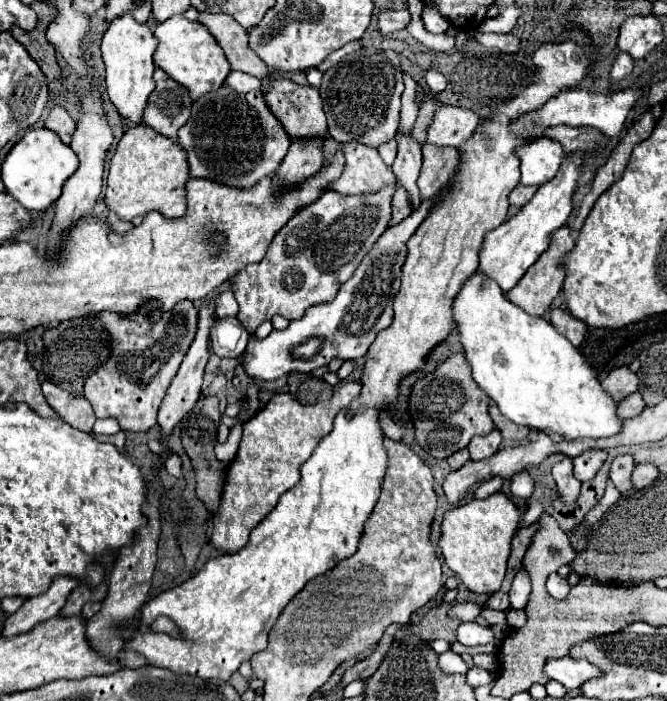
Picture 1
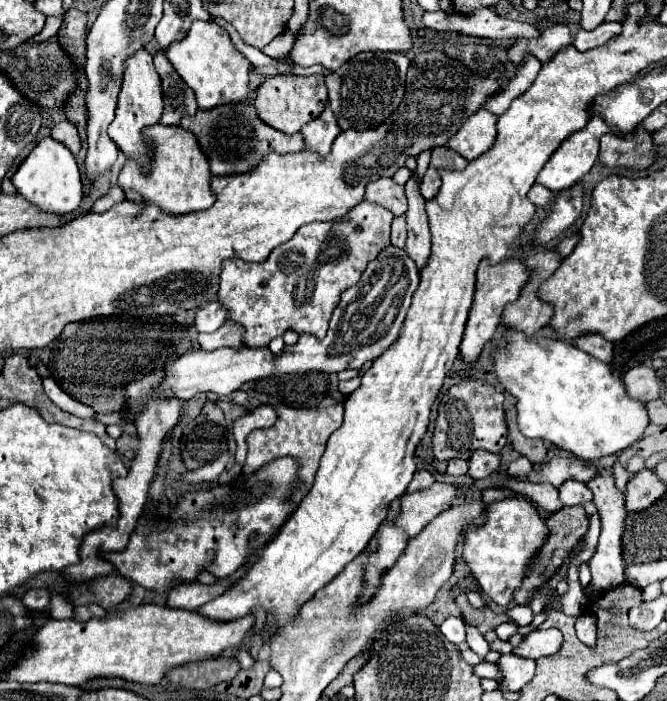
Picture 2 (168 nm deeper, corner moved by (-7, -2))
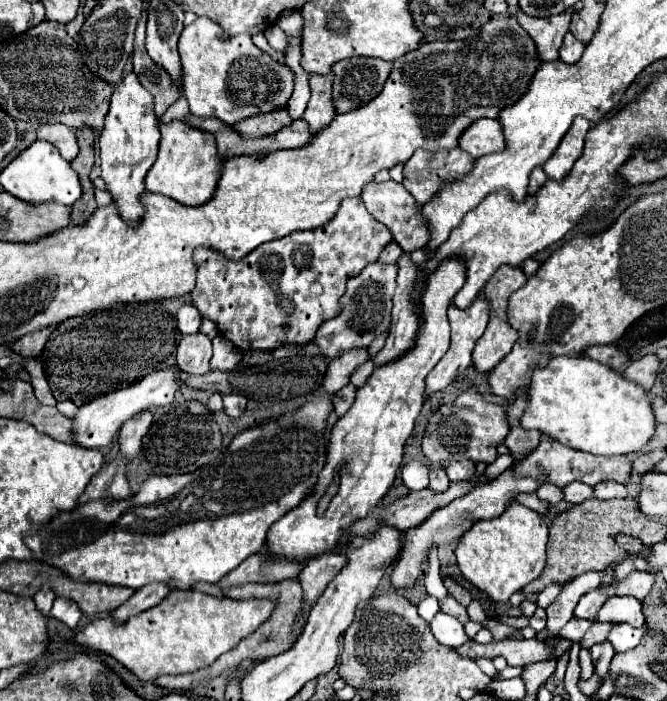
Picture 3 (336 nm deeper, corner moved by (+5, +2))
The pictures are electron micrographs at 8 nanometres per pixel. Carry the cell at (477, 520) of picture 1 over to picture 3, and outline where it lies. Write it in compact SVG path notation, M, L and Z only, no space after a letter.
M512 501L502 515L476 521L460 537L456 547L458 567L462 575L490 599L508 601L510 595L518 593L524 585L542 573L546 561L546 541L548 525L544 519L536 511L520 505L518 501Z

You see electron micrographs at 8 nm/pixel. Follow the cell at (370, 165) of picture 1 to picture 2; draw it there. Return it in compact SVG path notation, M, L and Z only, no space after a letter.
M380 177L378 181L368 183L368 187L366 187L366 201L386 207L396 217L406 215L406 209L408 209L404 187L396 185L388 177Z

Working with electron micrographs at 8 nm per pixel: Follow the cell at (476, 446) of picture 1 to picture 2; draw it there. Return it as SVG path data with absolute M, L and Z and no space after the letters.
M480 449L480 451L474 451L474 455L470 457L468 463L470 463L468 475L478 481L478 479L488 477L490 473L494 473L500 467L500 455Z

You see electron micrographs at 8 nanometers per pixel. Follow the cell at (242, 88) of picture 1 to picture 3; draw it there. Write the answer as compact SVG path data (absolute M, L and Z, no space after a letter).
M272 25L272 27L268 27L268 31L264 31L264 35L266 35L266 39L268 39L268 43L270 43L270 47L272 49L276 49L276 51L286 51L286 35L284 35L284 31L278 27L278 25Z

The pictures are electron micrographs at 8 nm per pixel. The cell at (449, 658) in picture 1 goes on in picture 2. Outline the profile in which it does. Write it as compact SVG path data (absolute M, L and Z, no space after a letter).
M488 661L476 665L474 667L474 673L478 677L486 677L486 679L496 679L496 681L500 679L500 667L496 663L488 663Z

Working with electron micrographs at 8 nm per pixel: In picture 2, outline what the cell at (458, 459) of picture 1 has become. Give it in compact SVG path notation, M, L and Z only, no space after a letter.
M452 459L452 461L448 461L448 475L452 475L452 477L460 477L460 475L466 475L466 471L468 471L468 463L464 461L464 459Z

